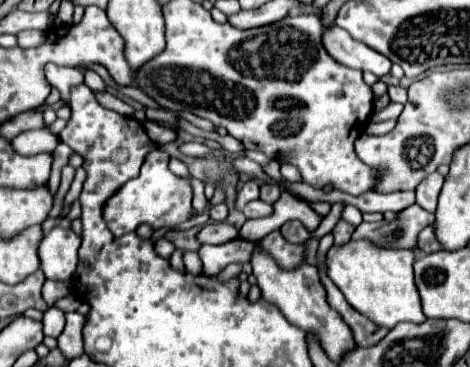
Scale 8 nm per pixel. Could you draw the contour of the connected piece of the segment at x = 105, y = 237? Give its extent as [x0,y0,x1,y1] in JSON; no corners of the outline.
[59,83,161,263]

